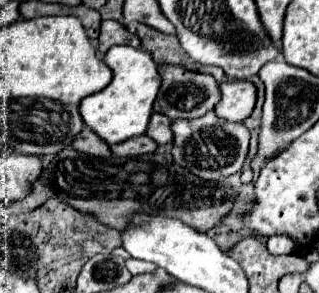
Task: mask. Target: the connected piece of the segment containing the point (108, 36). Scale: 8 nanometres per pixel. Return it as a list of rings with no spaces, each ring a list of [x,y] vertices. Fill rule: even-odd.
[[[105,20],[101,24],[101,34],[99,34],[99,46],[97,46],[99,56],[103,56],[115,44],[127,44],[127,46],[139,48],[141,40],[139,40],[137,34],[131,34],[121,22],[117,22],[117,20]]]

